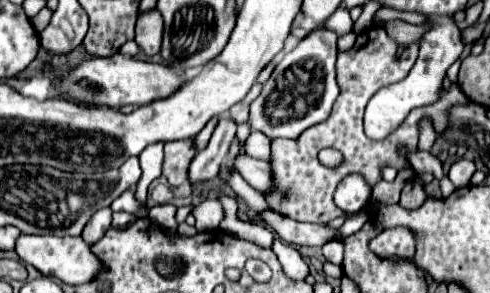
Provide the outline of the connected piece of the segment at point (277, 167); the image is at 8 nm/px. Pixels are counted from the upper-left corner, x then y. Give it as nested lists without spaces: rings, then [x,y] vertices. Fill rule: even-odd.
[[[372,26],[372,28],[364,30],[362,34],[358,34],[352,50],[338,54],[336,70],[338,70],[340,96],[334,104],[330,118],[324,120],[322,124],[316,124],[314,128],[308,128],[296,140],[278,138],[272,142],[272,152],[270,152],[268,162],[270,162],[270,168],[274,172],[276,182],[274,182],[274,192],[268,192],[264,198],[274,210],[278,210],[280,214],[286,214],[294,220],[314,222],[314,224],[316,222],[330,222],[334,218],[346,220],[346,218],[356,216],[356,214],[348,214],[348,212],[340,210],[334,204],[334,192],[336,192],[338,182],[342,178],[346,178],[348,174],[360,174],[360,176],[364,176],[366,184],[370,188],[374,188],[382,180],[382,170],[386,166],[392,166],[396,170],[412,168],[412,164],[408,162],[408,158],[404,154],[400,154],[400,150],[418,152],[418,122],[420,122],[420,118],[430,116],[434,120],[436,132],[440,132],[440,128],[444,124],[446,108],[450,104],[466,100],[460,87],[457,84],[452,84],[450,90],[442,90],[442,96],[434,104],[428,104],[426,108],[414,108],[408,114],[408,118],[404,120],[404,124],[396,132],[392,132],[386,140],[380,140],[380,142],[368,140],[366,134],[362,132],[362,116],[364,116],[364,108],[366,108],[368,100],[382,86],[404,80],[408,76],[410,68],[414,66],[416,56],[418,56],[418,42],[408,46],[400,56],[396,56],[396,48],[398,48],[398,44],[386,36],[384,28]],[[322,148],[340,150],[344,154],[344,164],[336,170],[326,170],[318,160],[318,152]],[[282,190],[290,192],[290,200],[284,200],[284,202],[280,200]]]

